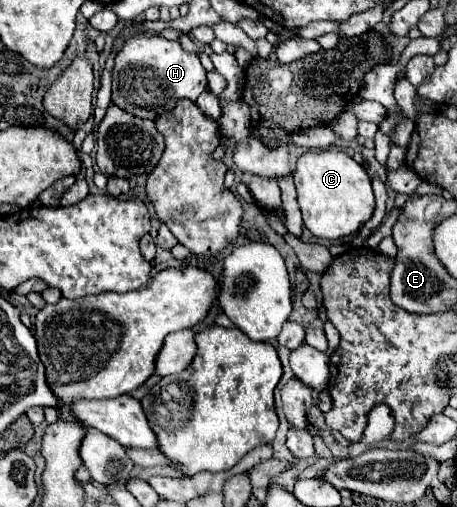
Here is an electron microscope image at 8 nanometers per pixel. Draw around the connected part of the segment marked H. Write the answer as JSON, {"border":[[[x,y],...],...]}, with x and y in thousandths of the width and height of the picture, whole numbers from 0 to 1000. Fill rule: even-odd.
{"border":[[[295,69],[282,73],[256,105],[243,199],[309,235],[339,235],[348,223],[379,215],[379,195],[431,199],[431,191],[453,176],[449,148],[453,140],[444,136],[435,112],[400,101],[387,81],[344,69]],[[322,136],[335,136],[330,152],[322,152]]]}

